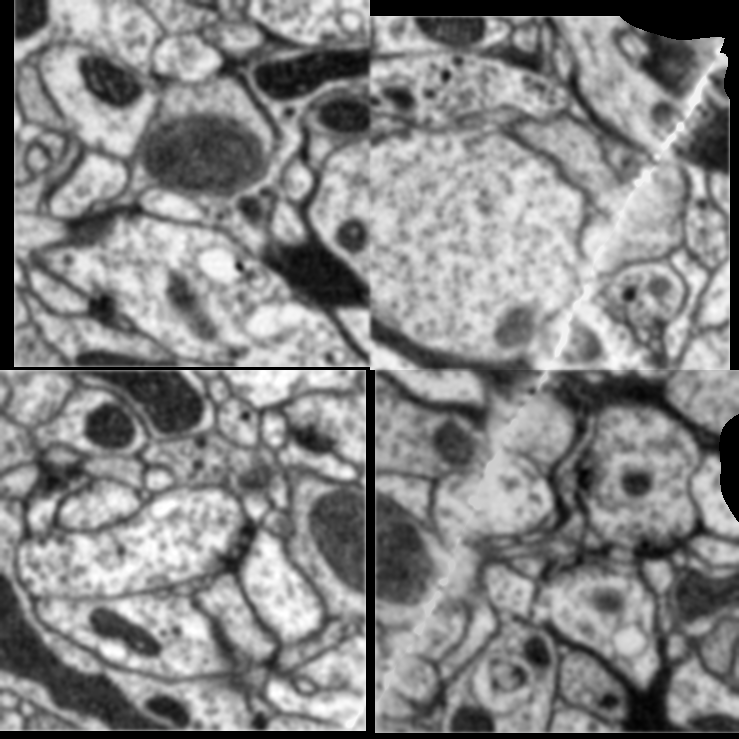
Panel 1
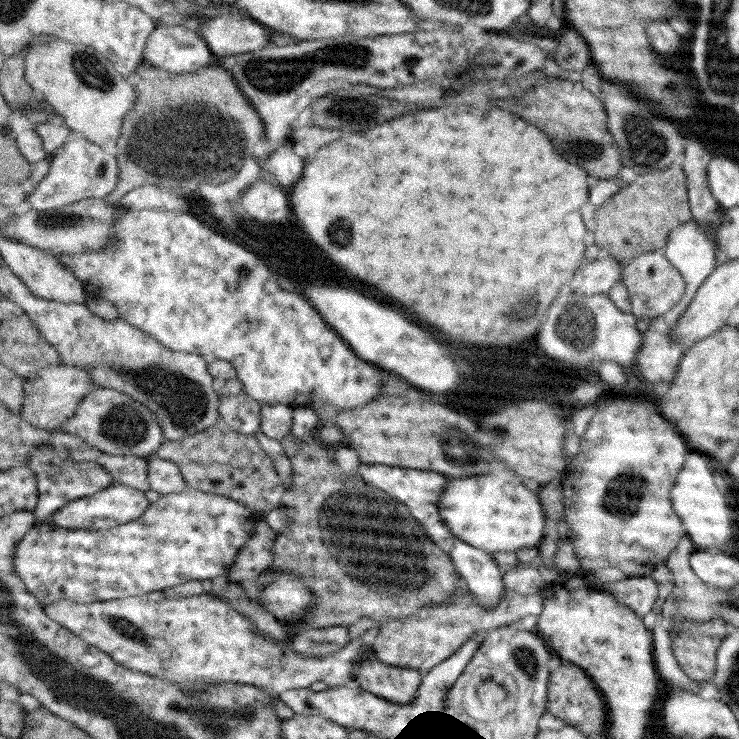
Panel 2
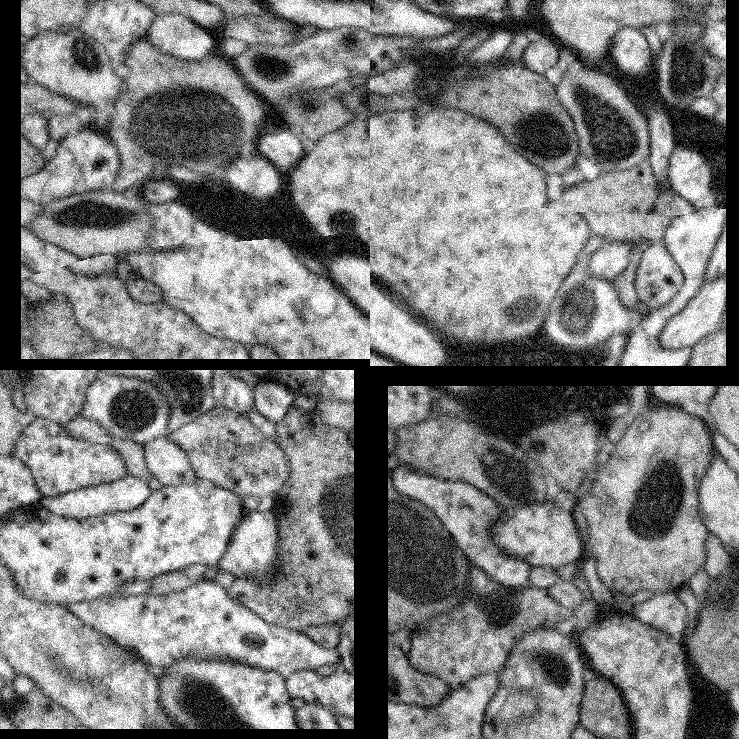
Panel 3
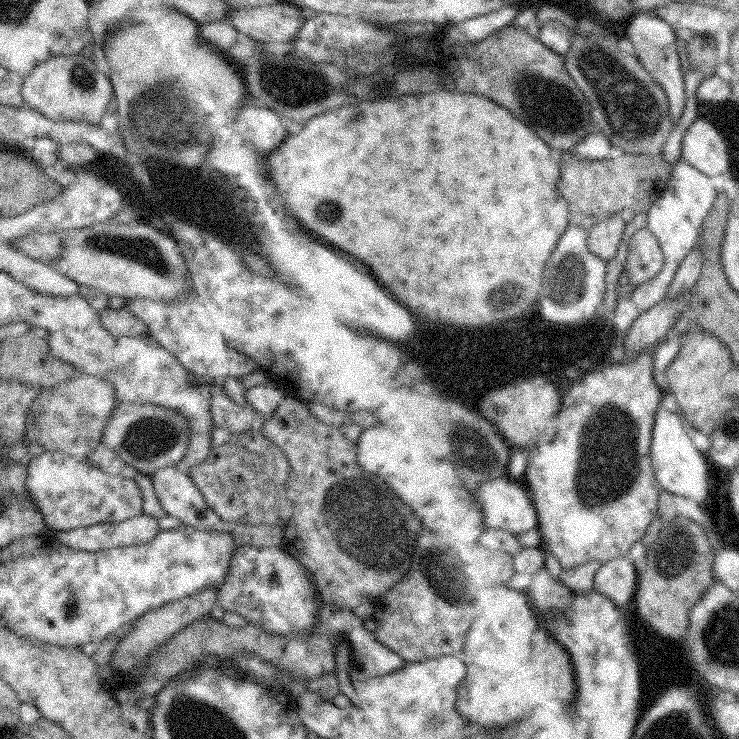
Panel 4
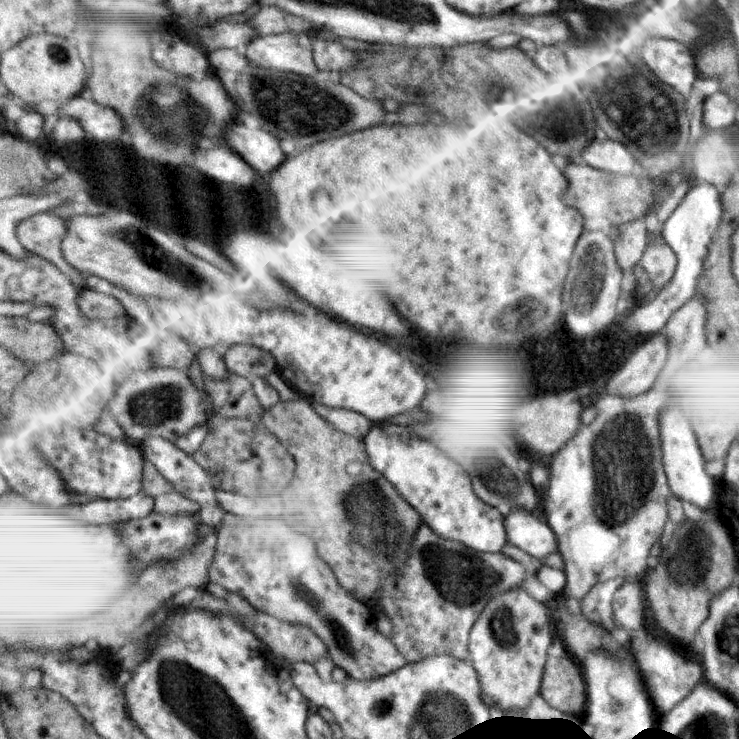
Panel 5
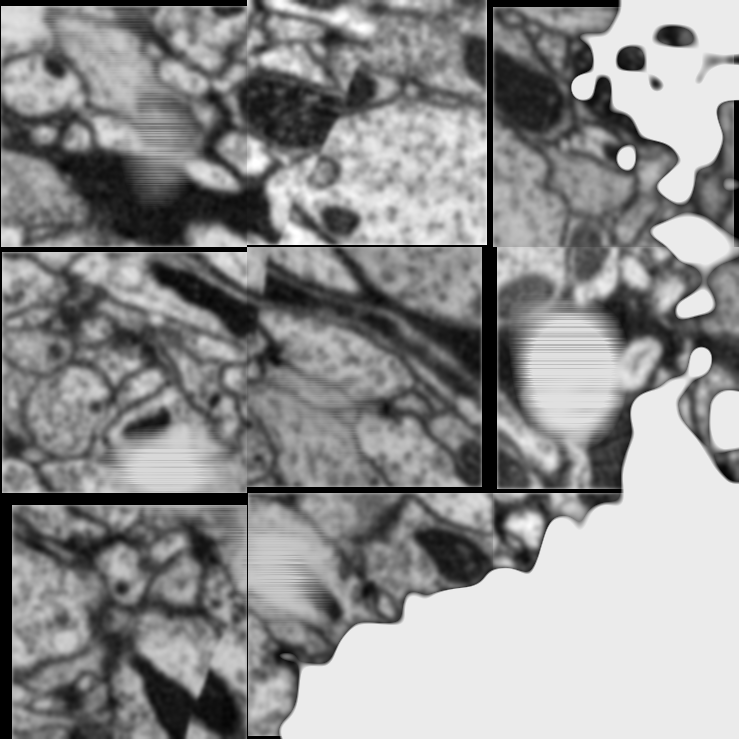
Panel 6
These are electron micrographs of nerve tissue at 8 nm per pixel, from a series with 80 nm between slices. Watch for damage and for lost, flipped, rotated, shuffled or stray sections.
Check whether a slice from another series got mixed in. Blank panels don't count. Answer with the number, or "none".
none

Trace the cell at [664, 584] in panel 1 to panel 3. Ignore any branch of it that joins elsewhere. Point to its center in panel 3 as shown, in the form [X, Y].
[664, 613]

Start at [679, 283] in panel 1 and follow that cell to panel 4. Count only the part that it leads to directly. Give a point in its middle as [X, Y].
[643, 259]

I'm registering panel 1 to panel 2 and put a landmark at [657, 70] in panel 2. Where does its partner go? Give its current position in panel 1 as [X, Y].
[644, 94]

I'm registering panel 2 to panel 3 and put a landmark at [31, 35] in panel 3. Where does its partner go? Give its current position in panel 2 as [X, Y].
[28, 44]

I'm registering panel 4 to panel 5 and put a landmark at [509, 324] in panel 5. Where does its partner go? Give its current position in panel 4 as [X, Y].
[492, 307]

